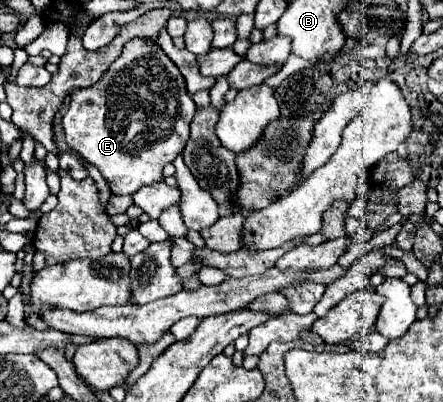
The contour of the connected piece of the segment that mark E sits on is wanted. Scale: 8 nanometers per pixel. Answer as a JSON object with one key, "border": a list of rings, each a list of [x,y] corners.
{"border":[[[133,38],[95,86],[71,94],[63,128],[67,144],[103,174],[111,194],[125,196],[163,180],[163,166],[173,162],[189,140],[193,114],[195,102],[187,94],[179,68],[159,44]]]}

